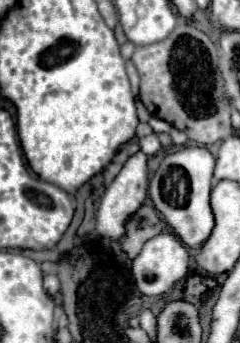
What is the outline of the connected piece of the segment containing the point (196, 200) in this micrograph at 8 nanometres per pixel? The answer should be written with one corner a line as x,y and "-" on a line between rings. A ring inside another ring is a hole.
185,147
167,155
149,183
149,197
155,209
165,217
175,235
189,247
201,247
215,225
209,205
215,157
207,147

